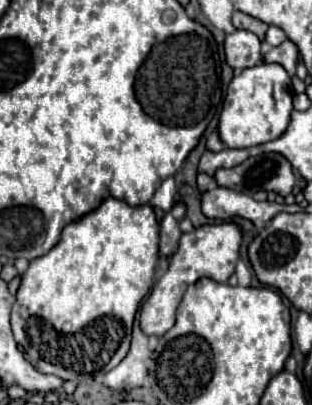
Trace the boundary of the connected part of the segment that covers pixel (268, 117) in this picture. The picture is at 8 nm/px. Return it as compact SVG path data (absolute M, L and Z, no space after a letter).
M260 63L256 67L236 73L228 85L228 93L222 103L218 123L220 141L230 149L244 149L280 137L280 133L284 133L290 121L292 97L294 97L292 81L282 65Z

